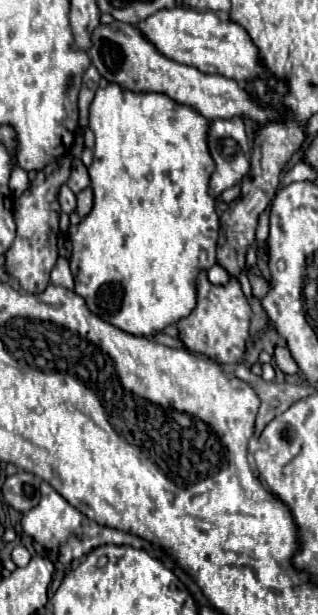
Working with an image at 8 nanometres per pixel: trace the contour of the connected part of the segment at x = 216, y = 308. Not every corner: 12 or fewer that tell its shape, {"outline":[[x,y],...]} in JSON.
{"outline":[[196,276],[178,338],[218,364],[244,358],[252,310],[238,278]]}

